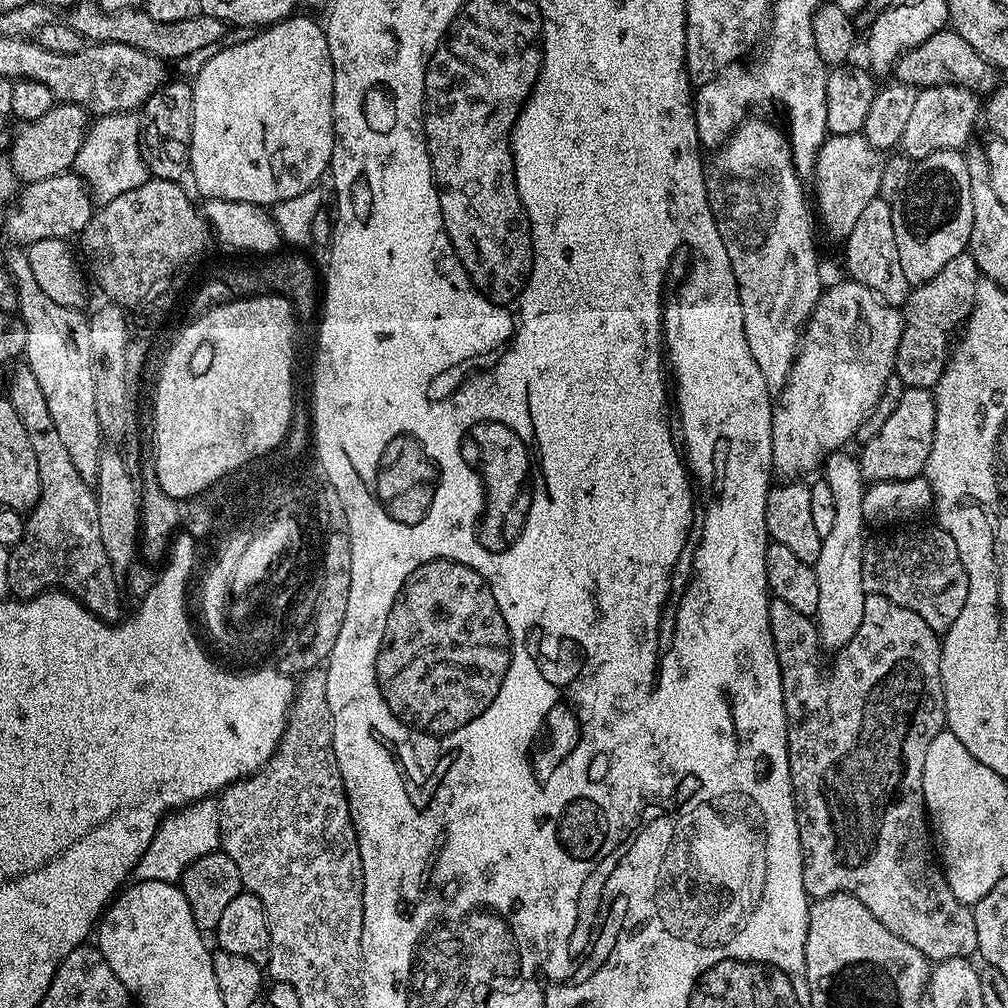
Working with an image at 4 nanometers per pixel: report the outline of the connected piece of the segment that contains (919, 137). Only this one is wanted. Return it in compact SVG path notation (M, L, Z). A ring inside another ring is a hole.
M945 82L935 84L933 88L919 89L914 111L910 113L906 130L898 143L903 155L909 156L913 162L919 162L938 150L963 149L963 144L971 138L976 128L976 119L979 121L982 116L981 101L976 101L972 92L975 91L971 87L959 82Z

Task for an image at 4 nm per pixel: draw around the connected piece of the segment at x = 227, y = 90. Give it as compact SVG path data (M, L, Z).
M293 14L293 15L291 15L291 16L289 16L289 17L288 17L288 19L286 19L286 20L281 20L281 21L280 21L280 23L279 23L279 24L274 24L274 25L271 25L271 26L268 26L268 27L265 27L265 28L264 28L264 29L263 29L263 30L260 30L260 31L257 31L257 32L256 32L256 33L255 33L255 34L252 34L252 35L256 35L256 34L257 34L257 36L252 36L252 37L250 37L250 38L249 38L249 40L244 40L244 41L242 41L242 42L241 42L241 44L232 44L232 45L230 45L230 46L229 46L229 48L224 48L224 47L221 47L221 48L220 48L220 49L219 49L219 50L216 50L216 51L220 51L220 50L221 50L221 52L216 52L216 51L213 51L213 52L212 52L212 53L211 53L211 55L209 55L209 56L208 56L208 57L207 57L207 59L208 59L208 58L209 58L209 60L208 60L208 61L206 61L206 62L205 62L205 64L204 64L204 65L202 65L202 66L201 66L201 68L200 68L200 73L198 73L198 74L197 74L197 76L196 76L196 80L195 80L195 79L193 79L193 80L192 80L192 81L191 81L191 86L192 86L192 97L193 97L193 98L194 98L194 122L193 122L193 123L192 123L192 141L191 141L191 142L190 142L190 162L189 162L189 163L188 163L188 167L189 167L189 169L190 169L190 180L193 180L193 182L194 182L194 183L196 183L196 188L197 188L197 190L198 190L198 191L200 191L200 192L201 192L201 194L202 194L202 195L201 195L201 197L204 197L204 198L212 198L212 199L230 199L230 200L233 200L233 201L234 201L234 202L246 202L246 203L252 203L252 204L257 204L257 205L261 205L261 206L275 206L275 205L276 205L276 204L277 204L277 203L278 203L278 202L282 202L282 201L283 201L283 200L285 200L285 199L286 199L286 198L298 198L298 194L302 194L302 193L303 193L303 192L305 192L305 191L306 191L306 190L310 190L310 189L311 189L311 188L314 188L314 187L317 187L317 185L319 185L319 184L320 184L320 183L321 183L321 182L320 182L320 181L319 181L319 180L320 180L320 175L322 175L322 174L323 174L323 172L324 172L324 175L325 175L325 173L327 173L327 172L328 172L328 171L329 171L329 168L330 168L330 165L331 165L331 162L332 162L332 151L333 151L333 150L334 150L334 138L335 138L335 137L336 137L336 136L335 136L335 134L333 134L333 132L332 132L332 96L333 96L333 94L334 94L334 93L335 93L335 92L336 92L336 83L335 83L335 82L334 82L334 69L332 69L332 59L331 59L331 58L330 58L330 46L329 46L329 45L328 45L328 34L327 34L327 31L325 31L325 29L324 29L324 28L323 28L323 27L321 27L321 25L320 25L320 28L319 28L319 26L318 26L318 25L316 25L316 24L315 24L315 22L314 22L314 21L312 21L312 20L311 20L311 18L310 18L310 17L308 17L308 16L300 16L300 15L301 15L301 14Z

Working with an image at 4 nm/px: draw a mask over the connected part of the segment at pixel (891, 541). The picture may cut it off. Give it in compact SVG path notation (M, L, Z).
M939 526L916 528L913 532L896 531L900 530L889 531L892 532L889 536L865 543L862 554L864 591L890 598L890 602L906 606L906 610L914 610L930 630L943 634L954 618L962 614L962 606L966 606L968 579L966 566L962 566L962 558L958 558L958 546L954 546L954 538Z

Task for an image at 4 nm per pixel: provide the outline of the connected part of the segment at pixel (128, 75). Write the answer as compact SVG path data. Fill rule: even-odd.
M92 42L78 54L63 56L52 52L50 90L57 101L79 104L100 116L111 116L114 112L132 112L165 83L164 68L165 61L134 46Z

